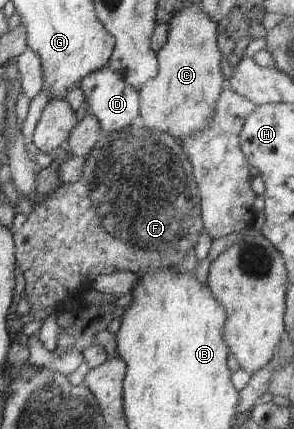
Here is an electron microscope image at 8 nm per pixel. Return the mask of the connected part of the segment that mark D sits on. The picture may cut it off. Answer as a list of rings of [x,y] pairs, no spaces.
[[[109,67],[84,77],[78,87],[84,92],[87,115],[96,117],[104,133],[116,133],[138,123],[141,115],[139,91],[128,85],[118,73]]]

